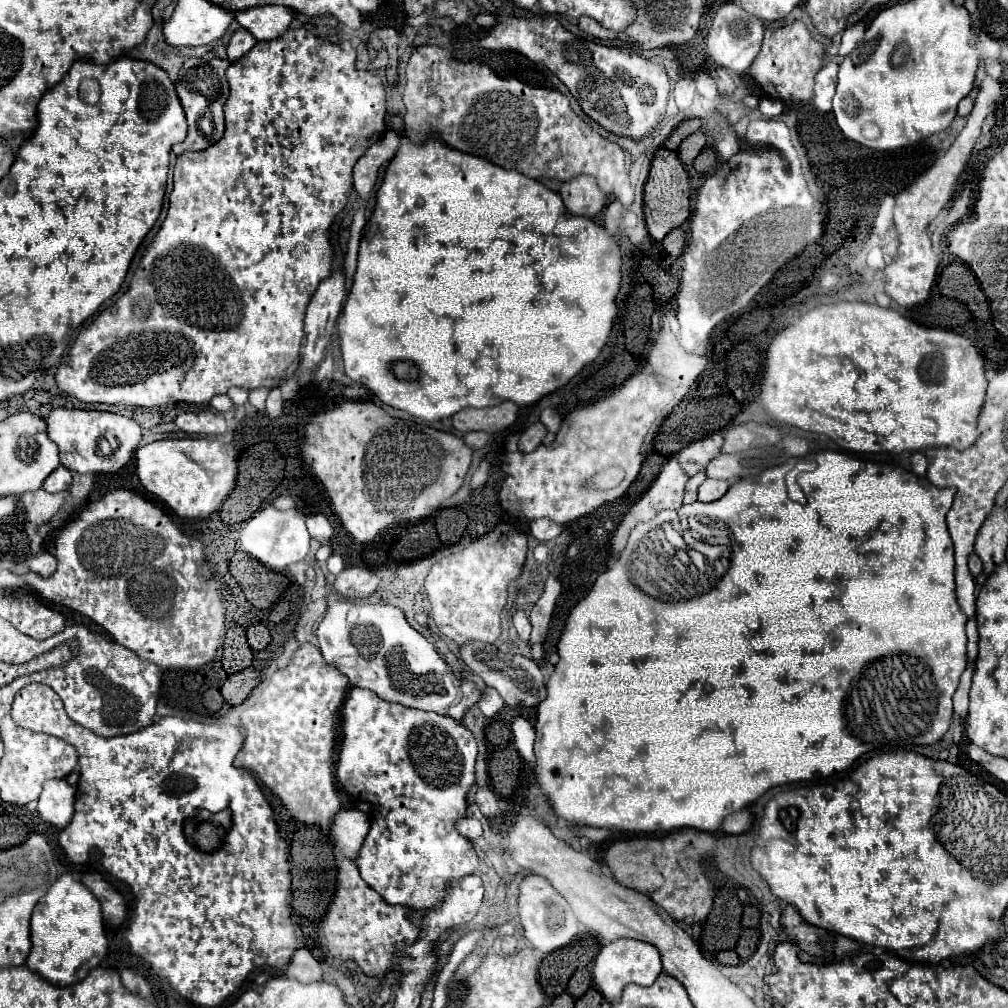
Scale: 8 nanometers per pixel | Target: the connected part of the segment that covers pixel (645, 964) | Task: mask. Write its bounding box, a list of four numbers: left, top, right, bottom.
[594,938,662,1004]

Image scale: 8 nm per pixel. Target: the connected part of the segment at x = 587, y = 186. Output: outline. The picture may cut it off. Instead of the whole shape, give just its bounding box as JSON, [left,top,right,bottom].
[560,176,608,218]

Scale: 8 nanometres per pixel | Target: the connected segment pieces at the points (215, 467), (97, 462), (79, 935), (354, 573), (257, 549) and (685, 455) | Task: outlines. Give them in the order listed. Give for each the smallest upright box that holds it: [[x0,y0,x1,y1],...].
[[136,438,240,518],[46,408,142,474],[28,874,108,986],[334,566,380,600],[240,506,310,572],[674,434,724,476]]

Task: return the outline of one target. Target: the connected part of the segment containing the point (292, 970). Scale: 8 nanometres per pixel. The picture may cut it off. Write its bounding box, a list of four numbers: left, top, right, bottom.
[286,948,324,982]

